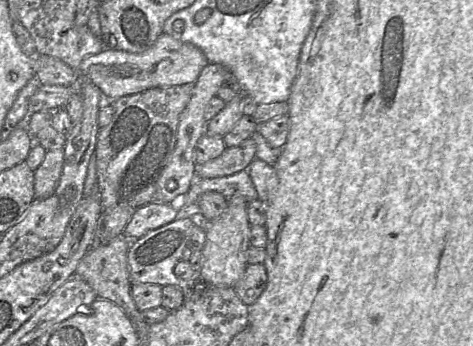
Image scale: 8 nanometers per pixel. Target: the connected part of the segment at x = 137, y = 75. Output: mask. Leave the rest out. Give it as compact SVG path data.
M162 33L149 49L141 53L105 48L89 55L81 61L78 71L100 89L104 99L113 100L150 88L195 83L208 63L195 45Z

